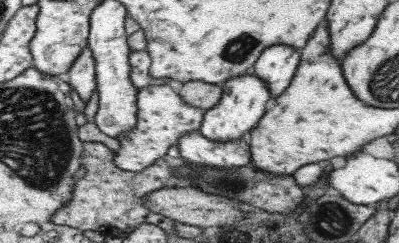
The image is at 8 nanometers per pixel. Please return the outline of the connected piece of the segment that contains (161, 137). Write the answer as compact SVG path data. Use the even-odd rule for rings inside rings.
M167 84L137 88L136 126L116 136L120 148L115 152L112 161L120 170L142 170L154 160L160 159L170 146L177 146L180 136L197 130L202 116L202 109L184 103L180 95L173 92Z

